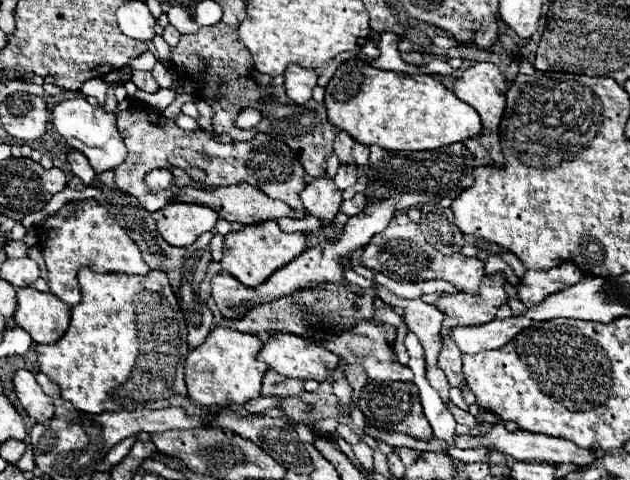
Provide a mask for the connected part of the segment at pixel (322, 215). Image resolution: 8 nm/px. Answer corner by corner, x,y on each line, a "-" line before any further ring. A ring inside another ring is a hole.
325,176
317,178
301,192
301,200
303,200
305,210
323,222
323,226
321,226
323,236
335,240
337,230
333,226
333,220
339,214
339,208
343,202
341,190
335,186
335,182

